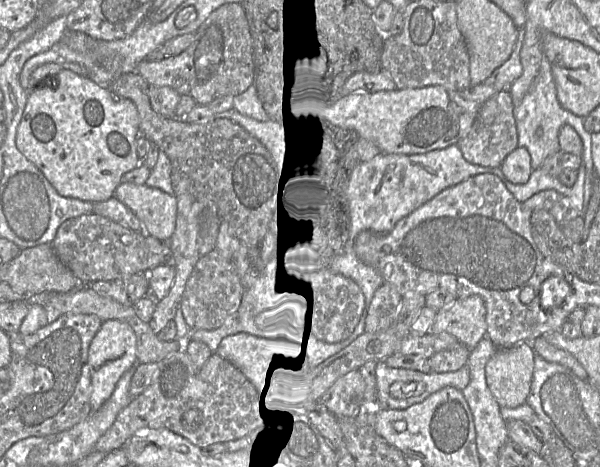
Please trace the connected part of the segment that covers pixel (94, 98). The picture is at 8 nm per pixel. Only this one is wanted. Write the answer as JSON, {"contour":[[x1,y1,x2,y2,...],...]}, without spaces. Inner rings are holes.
{"contour":[[63,69,58,78,46,87,29,92,17,129,16,147,35,164,61,196,92,204,105,202,114,197,123,176,141,164,137,154,137,140,141,133,137,107,88,76]]}

